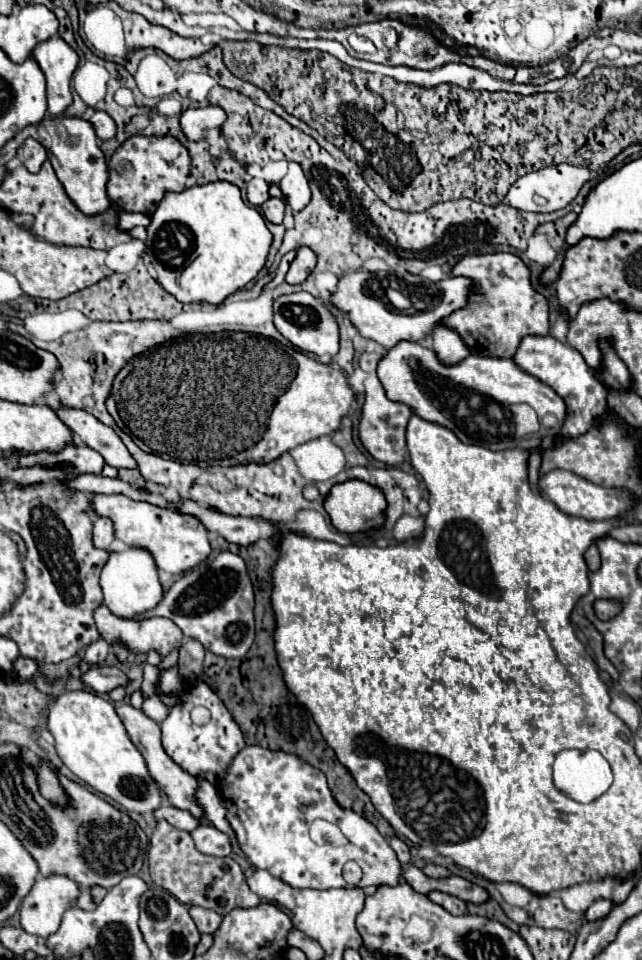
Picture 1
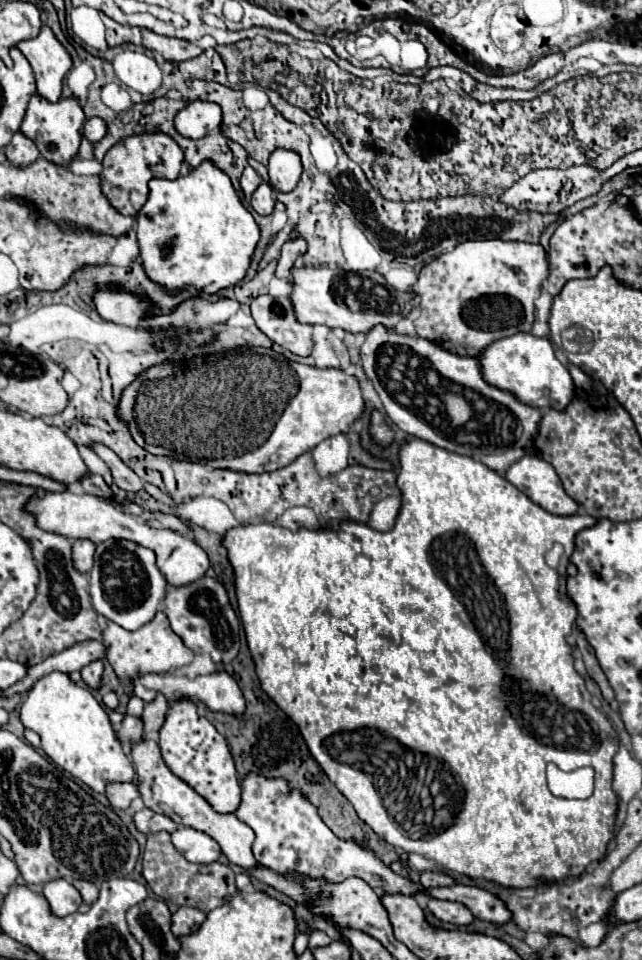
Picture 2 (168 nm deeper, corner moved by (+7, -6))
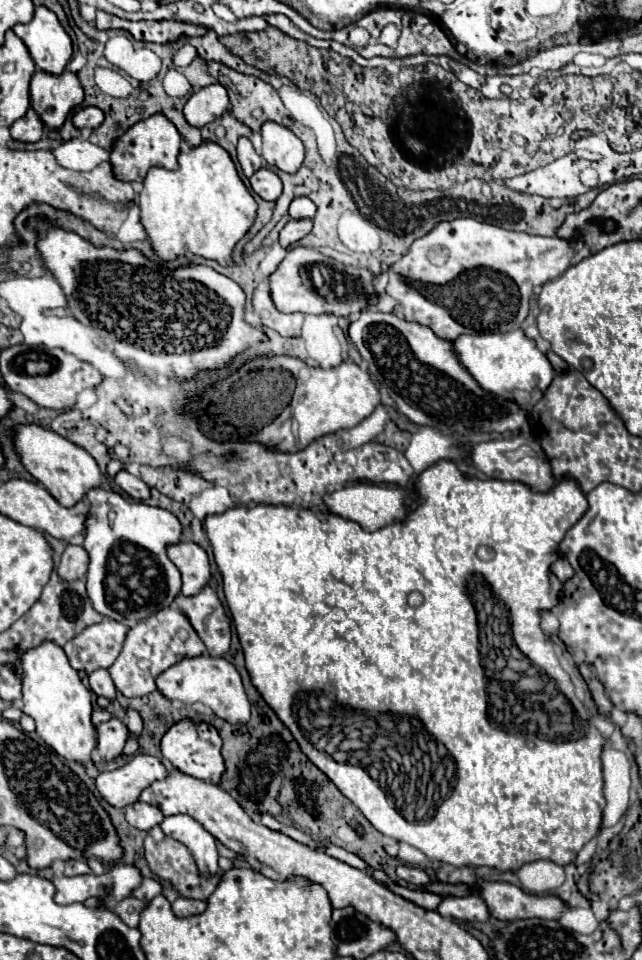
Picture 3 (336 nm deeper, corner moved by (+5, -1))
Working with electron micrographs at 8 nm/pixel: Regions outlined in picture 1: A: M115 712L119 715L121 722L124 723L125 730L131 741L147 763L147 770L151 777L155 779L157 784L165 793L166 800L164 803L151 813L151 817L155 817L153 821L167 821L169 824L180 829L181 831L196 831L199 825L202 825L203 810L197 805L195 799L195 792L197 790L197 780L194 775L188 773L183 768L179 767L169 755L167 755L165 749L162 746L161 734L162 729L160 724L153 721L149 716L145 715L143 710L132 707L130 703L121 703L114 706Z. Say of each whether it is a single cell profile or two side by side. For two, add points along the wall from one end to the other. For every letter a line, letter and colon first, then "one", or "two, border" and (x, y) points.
A: two, border (166, 800), (179, 808), (188, 810), (201, 820)

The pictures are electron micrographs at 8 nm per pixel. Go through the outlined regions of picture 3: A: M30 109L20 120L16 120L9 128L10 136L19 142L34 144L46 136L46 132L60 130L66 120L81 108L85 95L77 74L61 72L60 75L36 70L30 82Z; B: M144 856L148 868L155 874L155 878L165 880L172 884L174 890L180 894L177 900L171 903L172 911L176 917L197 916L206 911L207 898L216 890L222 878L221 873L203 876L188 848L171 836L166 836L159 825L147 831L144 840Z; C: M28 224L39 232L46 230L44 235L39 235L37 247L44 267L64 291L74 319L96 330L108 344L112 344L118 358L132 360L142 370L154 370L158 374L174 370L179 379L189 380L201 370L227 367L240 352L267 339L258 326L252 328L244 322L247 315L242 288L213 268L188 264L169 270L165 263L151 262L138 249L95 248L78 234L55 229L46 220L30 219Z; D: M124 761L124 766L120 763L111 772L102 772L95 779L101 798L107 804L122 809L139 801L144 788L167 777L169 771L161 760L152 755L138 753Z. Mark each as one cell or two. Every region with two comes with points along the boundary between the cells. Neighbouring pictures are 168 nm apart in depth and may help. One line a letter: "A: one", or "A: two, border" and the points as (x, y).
A: two, border (31, 106), (39, 119), (46, 131)
B: two, border (179, 897), (183, 896), (206, 901)
C: one
D: one

